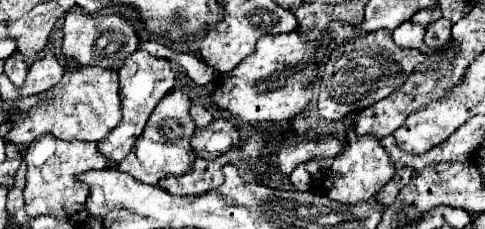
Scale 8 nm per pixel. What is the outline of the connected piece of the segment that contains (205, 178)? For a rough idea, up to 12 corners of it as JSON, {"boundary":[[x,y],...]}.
{"boundary":[[197,158],[191,172],[161,180],[175,196],[203,194],[223,182],[229,158]]}

